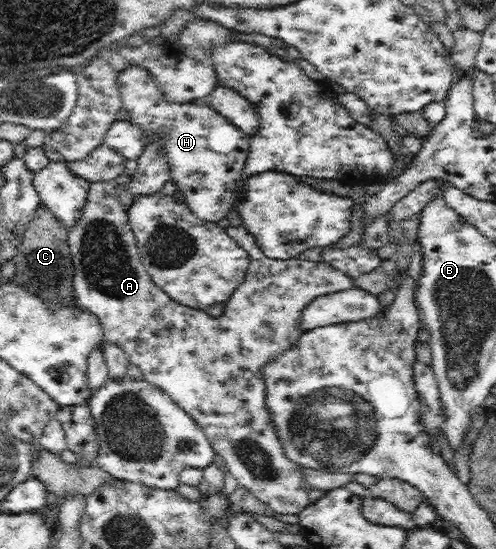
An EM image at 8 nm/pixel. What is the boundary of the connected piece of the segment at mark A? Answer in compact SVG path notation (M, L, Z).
M91 182L91 185L81 218L68 229L77 305L100 320L105 341L119 344L130 362L141 369L144 379L158 386L202 428L212 449L225 460L227 470L241 487L247 487L275 513L299 514L310 503L311 488L303 476L306 468L287 458L279 442L267 409L262 369L291 348L305 332L300 325L301 313L312 300L323 294L355 288L354 279L321 261L309 262L298 258L272 260L259 249L255 237L243 224L229 225L226 231L247 251L250 264L245 281L233 291L223 314L211 317L205 309L179 304L153 282L142 264L137 239L128 212L119 202L118 190L103 182Z

